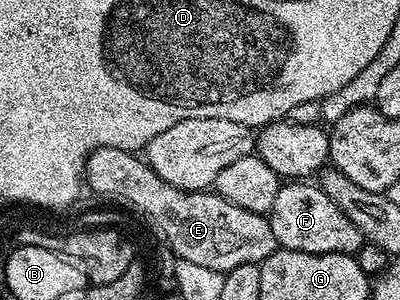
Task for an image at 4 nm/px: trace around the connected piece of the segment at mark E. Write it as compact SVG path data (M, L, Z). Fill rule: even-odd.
M98 148L86 159L85 183L102 196L115 196L139 208L166 240L178 260L197 262L223 274L236 266L261 265L279 247L269 219L261 212L244 210L213 190L185 192L160 178L141 155L119 148Z

